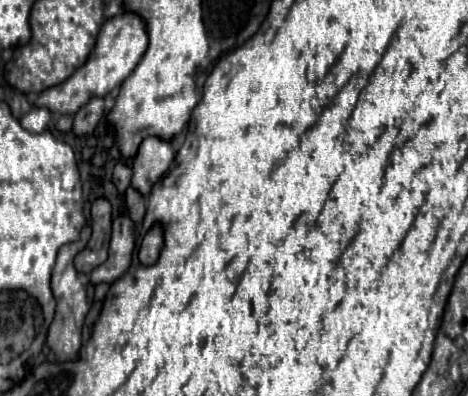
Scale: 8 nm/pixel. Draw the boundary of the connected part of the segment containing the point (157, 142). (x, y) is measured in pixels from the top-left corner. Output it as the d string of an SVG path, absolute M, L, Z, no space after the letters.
M148 136L138 146L138 152L132 162L132 186L148 196L152 184L164 176L174 160L172 140L162 140L156 136Z

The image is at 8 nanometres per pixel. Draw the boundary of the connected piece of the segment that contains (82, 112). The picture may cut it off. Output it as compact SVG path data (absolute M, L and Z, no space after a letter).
M92 98L74 114L74 132L90 134L104 116L104 98Z

